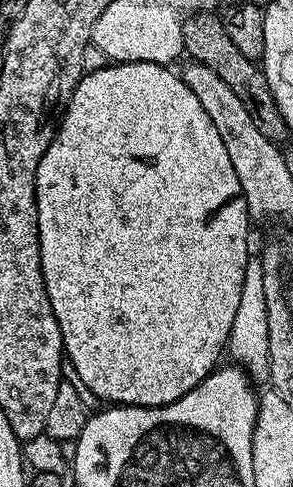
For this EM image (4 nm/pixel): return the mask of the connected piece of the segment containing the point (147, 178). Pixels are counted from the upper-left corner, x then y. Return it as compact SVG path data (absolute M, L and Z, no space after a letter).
M109 63L109 68L96 68L85 71L76 83L76 89L66 101L63 109L64 121L60 124L60 129L55 129L54 135L48 142L48 155L44 158L44 163L40 173L36 175L36 203L40 217L38 218L38 234L40 235L40 269L42 278L46 286L46 294L50 298L50 306L54 310L54 318L58 318L58 326L64 335L64 355L74 362L75 369L78 370L79 377L86 386L90 388L100 402L107 402L112 406L131 406L133 408L161 408L178 398L182 398L194 386L198 386L207 378L208 373L213 371L212 360L216 360L216 348L220 348L220 340L224 340L224 332L228 332L228 324L232 324L232 312L236 312L236 300L240 300L242 292L242 282L246 278L246 266L250 259L248 253L248 224L250 217L248 214L248 203L244 197L242 186L238 182L238 174L234 174L234 162L230 162L230 154L226 154L226 146L214 126L210 122L210 114L202 110L202 102L194 98L194 90L186 86L186 82L179 75L176 76L171 71L171 67L162 64L143 63Z

